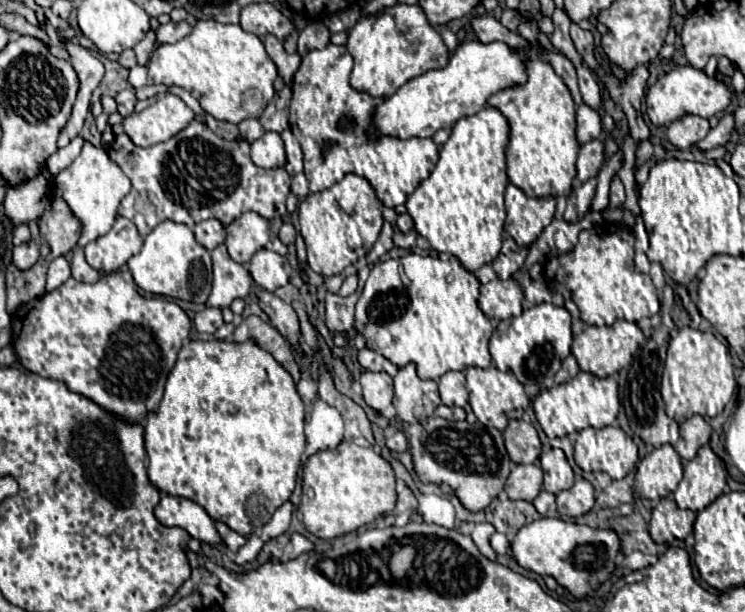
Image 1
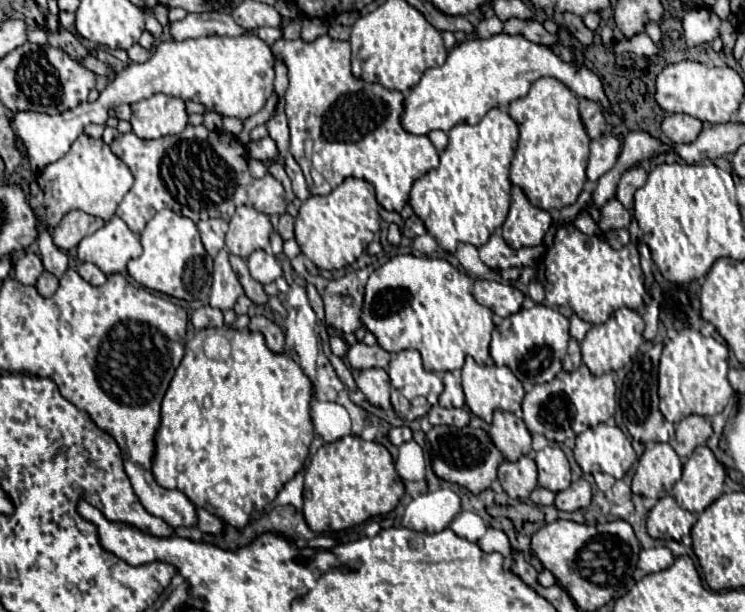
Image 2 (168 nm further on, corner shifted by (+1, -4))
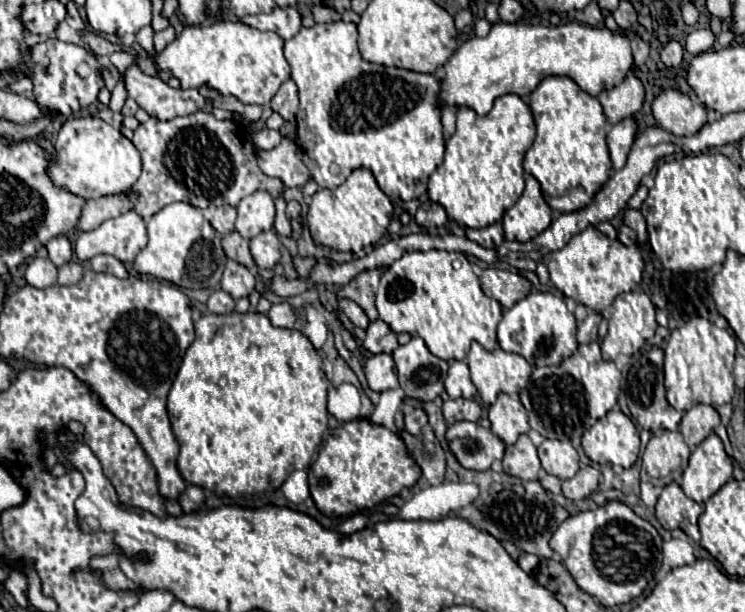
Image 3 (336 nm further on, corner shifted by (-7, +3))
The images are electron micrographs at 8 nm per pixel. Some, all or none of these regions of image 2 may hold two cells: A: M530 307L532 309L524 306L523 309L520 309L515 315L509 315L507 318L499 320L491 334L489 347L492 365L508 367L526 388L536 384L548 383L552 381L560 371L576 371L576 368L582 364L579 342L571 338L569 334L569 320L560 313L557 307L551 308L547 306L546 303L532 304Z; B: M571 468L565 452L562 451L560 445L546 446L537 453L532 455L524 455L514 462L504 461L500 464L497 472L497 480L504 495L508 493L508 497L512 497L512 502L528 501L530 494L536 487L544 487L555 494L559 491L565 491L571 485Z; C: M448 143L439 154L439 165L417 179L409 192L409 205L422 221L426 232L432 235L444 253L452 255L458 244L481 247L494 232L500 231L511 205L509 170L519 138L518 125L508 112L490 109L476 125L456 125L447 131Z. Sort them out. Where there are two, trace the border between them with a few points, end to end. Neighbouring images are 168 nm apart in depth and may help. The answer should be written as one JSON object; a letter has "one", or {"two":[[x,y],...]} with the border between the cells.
{"A":{"two":[[571,338],[568,341],[566,353],[561,360],[563,369]]},"B":{"two":[[533,457],[532,460],[536,465],[537,483],[539,485]]},"C":"one"}

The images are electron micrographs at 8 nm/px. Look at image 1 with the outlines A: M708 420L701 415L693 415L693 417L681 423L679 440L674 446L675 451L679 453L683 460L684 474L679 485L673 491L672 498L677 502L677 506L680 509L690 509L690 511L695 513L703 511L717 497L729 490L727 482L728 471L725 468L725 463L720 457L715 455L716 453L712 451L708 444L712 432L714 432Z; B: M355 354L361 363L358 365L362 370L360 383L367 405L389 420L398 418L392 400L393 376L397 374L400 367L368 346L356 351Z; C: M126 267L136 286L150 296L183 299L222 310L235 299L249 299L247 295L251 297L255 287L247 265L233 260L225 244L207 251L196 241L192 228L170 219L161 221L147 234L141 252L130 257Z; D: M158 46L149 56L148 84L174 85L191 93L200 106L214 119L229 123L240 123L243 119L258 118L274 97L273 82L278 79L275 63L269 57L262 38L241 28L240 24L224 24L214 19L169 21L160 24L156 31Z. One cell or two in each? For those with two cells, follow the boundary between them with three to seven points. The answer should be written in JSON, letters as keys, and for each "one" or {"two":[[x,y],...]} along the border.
{"A":{"two":[[707,444],[702,446],[691,458],[683,461]]},"B":{"two":[[362,370],[384,370],[392,378]]},"C":{"two":[[210,252],[211,290],[205,304]]},"D":{"two":[[193,21],[190,31],[175,42],[158,44]]}}

